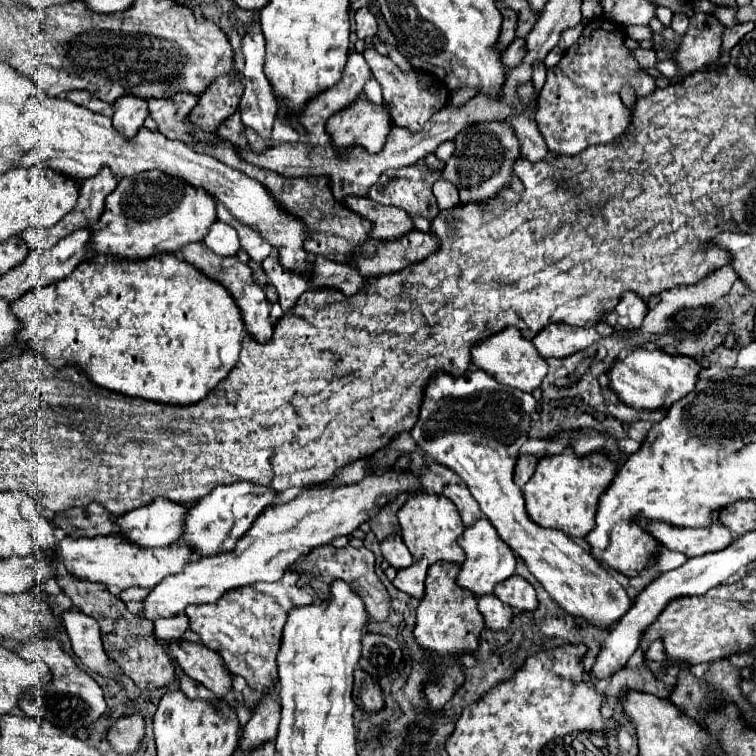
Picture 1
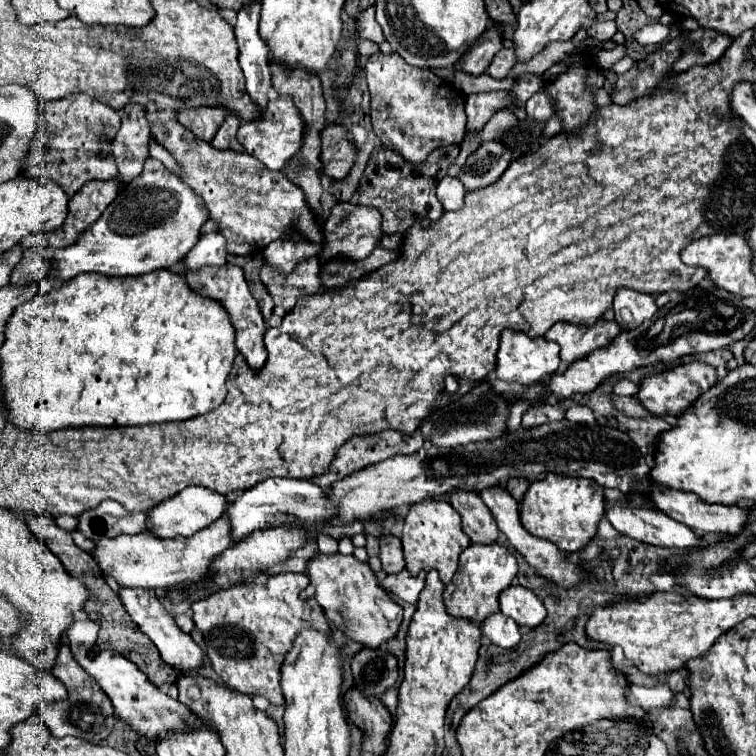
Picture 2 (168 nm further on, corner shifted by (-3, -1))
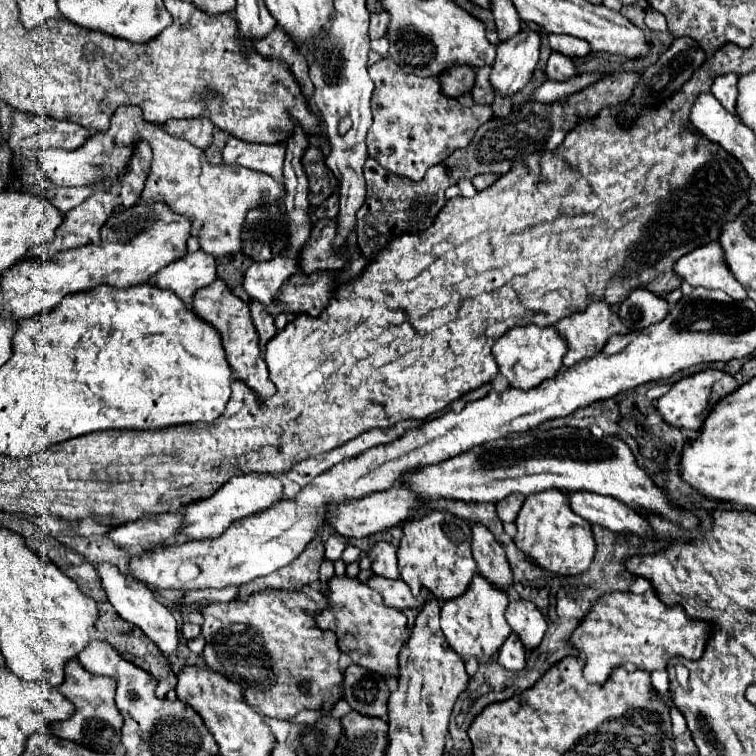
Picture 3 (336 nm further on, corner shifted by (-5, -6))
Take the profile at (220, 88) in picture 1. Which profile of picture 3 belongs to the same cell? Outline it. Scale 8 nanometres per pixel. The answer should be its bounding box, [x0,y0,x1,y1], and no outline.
[163,118,213,150]

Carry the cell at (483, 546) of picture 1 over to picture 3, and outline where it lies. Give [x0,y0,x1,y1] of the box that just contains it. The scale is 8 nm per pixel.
[441,574,511,664]

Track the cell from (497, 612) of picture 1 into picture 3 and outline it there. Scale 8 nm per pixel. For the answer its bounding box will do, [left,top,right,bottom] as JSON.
[497,634,527,672]

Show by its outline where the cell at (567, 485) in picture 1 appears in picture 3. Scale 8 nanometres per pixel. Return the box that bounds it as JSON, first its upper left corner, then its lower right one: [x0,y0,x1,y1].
[497,490,595,576]

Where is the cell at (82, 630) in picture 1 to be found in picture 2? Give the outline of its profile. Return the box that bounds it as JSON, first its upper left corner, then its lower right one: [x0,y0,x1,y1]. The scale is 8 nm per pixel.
[67,619,201,739]

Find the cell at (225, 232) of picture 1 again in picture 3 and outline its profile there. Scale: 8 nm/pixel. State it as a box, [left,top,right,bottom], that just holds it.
[153,250,215,304]

